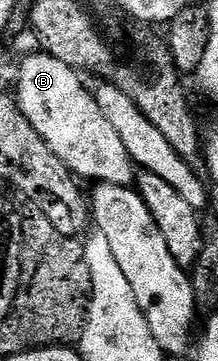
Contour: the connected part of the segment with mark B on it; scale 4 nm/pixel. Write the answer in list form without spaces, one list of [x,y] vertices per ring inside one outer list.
[[[35,50],[32,56],[25,57],[19,64],[19,108],[29,118],[37,134],[41,134],[49,150],[57,158],[61,158],[61,162],[66,164],[76,177],[89,176],[95,182],[130,185],[136,179],[137,168],[125,148],[125,142],[121,140],[117,130],[113,130],[109,118],[101,114],[101,106],[97,106],[92,89],[87,89],[82,78],[71,68],[74,67],[68,61],[61,61],[42,50]]]

